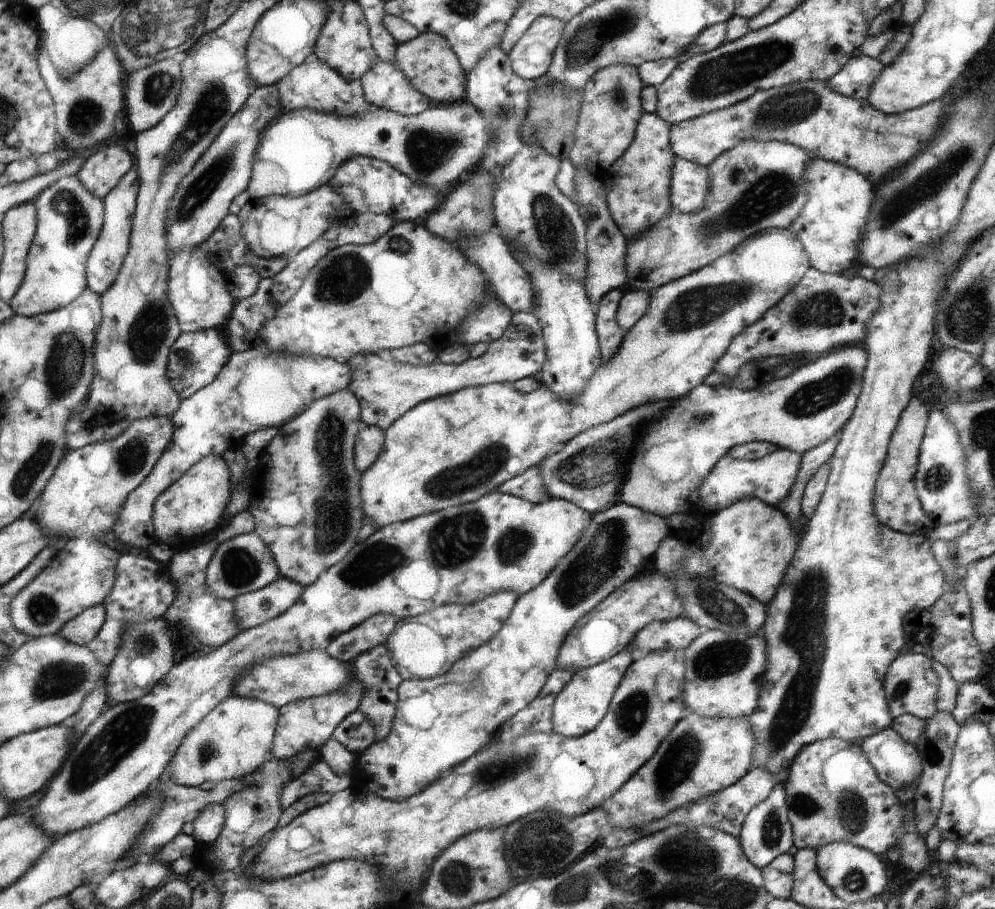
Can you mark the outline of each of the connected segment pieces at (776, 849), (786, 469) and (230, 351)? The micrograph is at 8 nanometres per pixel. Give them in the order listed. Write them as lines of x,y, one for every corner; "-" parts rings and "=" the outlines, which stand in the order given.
776,784
770,792
768,799
754,807
746,814
745,824
741,835
738,837
745,855
757,865
759,869
768,867
776,859
776,856
787,853
792,848
792,830
789,818
786,818
786,806
784,804
784,784
=
779,448
768,456
760,460
740,460
731,457
729,454
717,463
704,480
699,488
699,502
695,512
701,517
720,512
730,504
737,503
754,496
760,498
772,507
778,506
786,496
793,491
794,484
797,483
797,477
801,470
801,454
792,452
787,448
=
223,328
182,333
181,338
174,344
170,355
169,376
183,400
210,386
233,359
235,351
230,344
230,338
220,330

